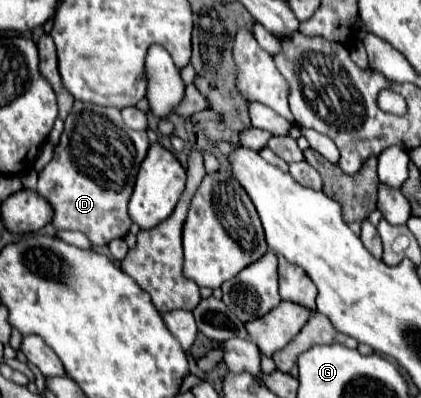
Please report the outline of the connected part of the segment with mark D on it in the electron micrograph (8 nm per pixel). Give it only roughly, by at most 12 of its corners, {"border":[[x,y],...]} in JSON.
{"border":[[76,100],[38,194],[58,230],[124,238],[150,142]]}

